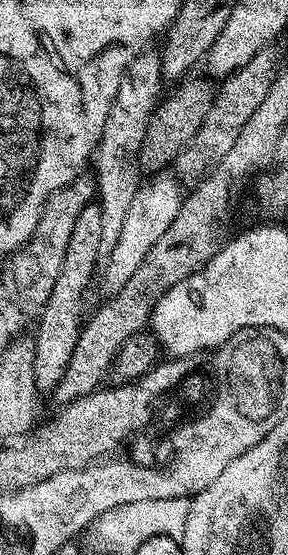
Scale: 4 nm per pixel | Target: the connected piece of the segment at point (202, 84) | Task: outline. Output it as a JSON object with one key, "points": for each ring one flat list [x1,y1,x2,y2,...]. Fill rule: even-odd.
{"points":[[192,79,179,83,172,94,166,94,155,106,146,126,138,159,139,169,143,173,156,174,167,169,164,167,169,167,175,161,177,154,189,144,190,138,201,128,203,119,209,113,216,93,215,85,212,86,211,79]]}

